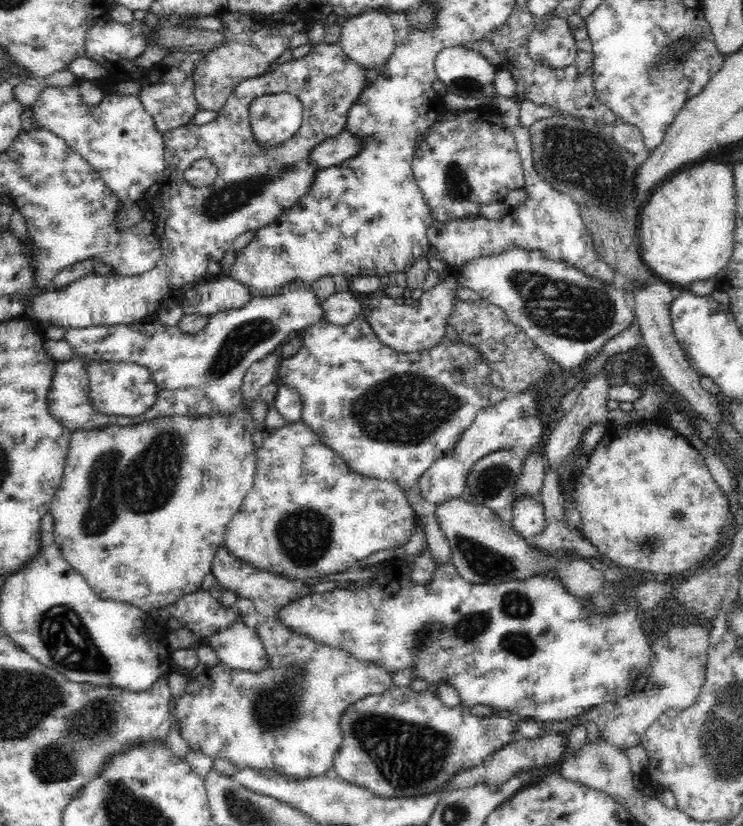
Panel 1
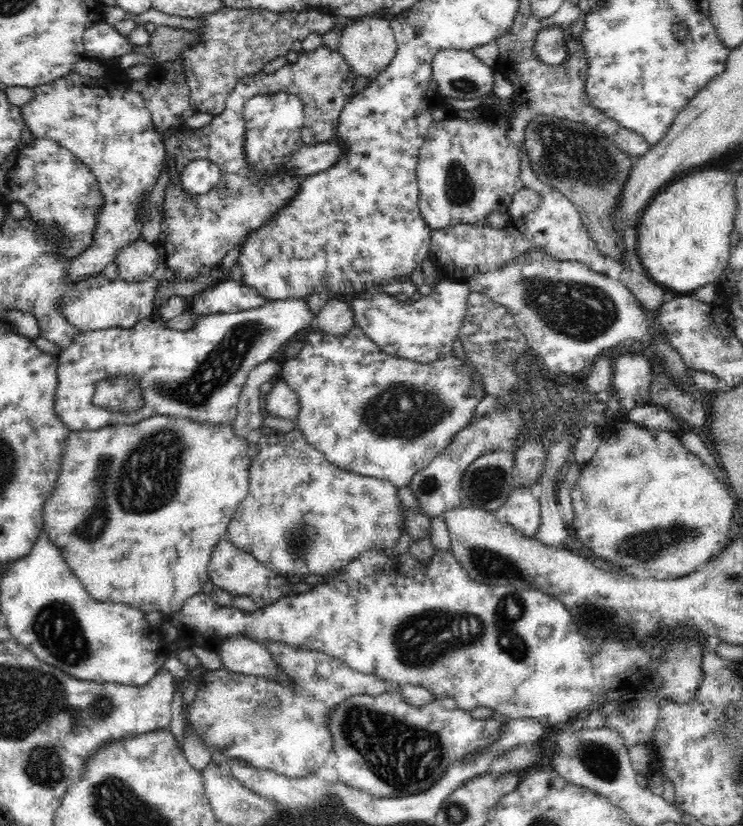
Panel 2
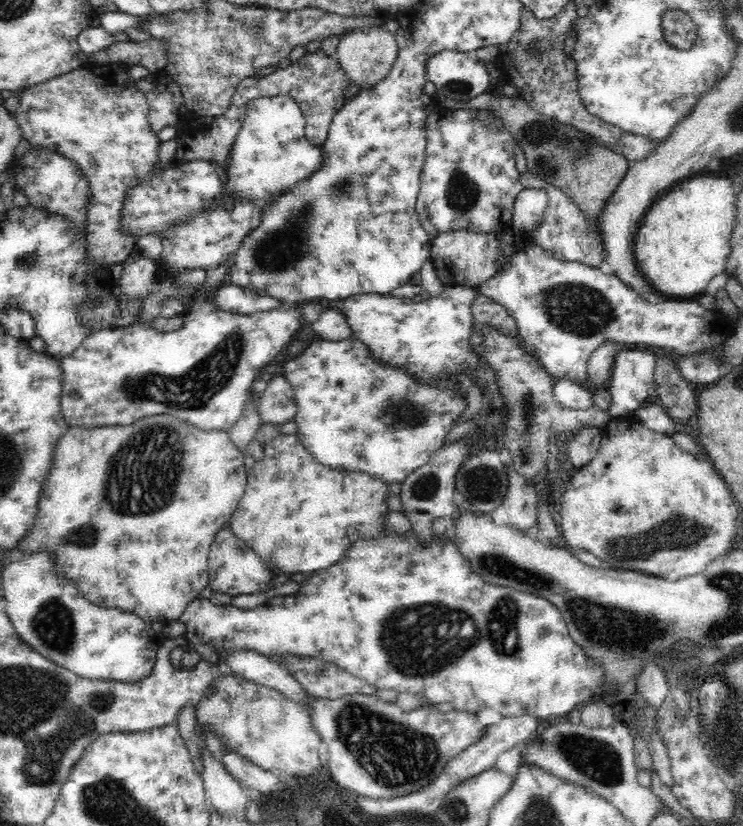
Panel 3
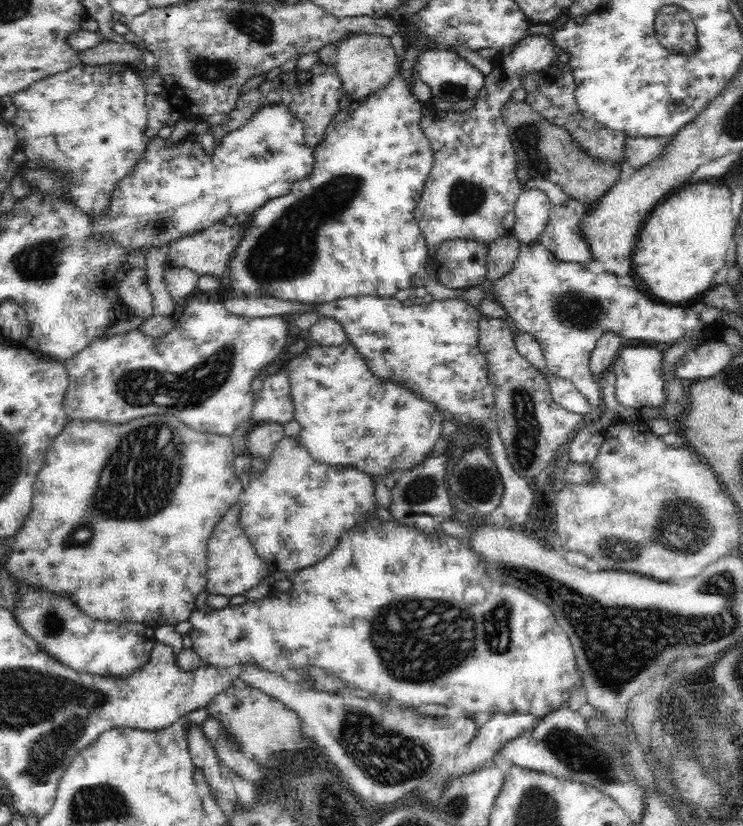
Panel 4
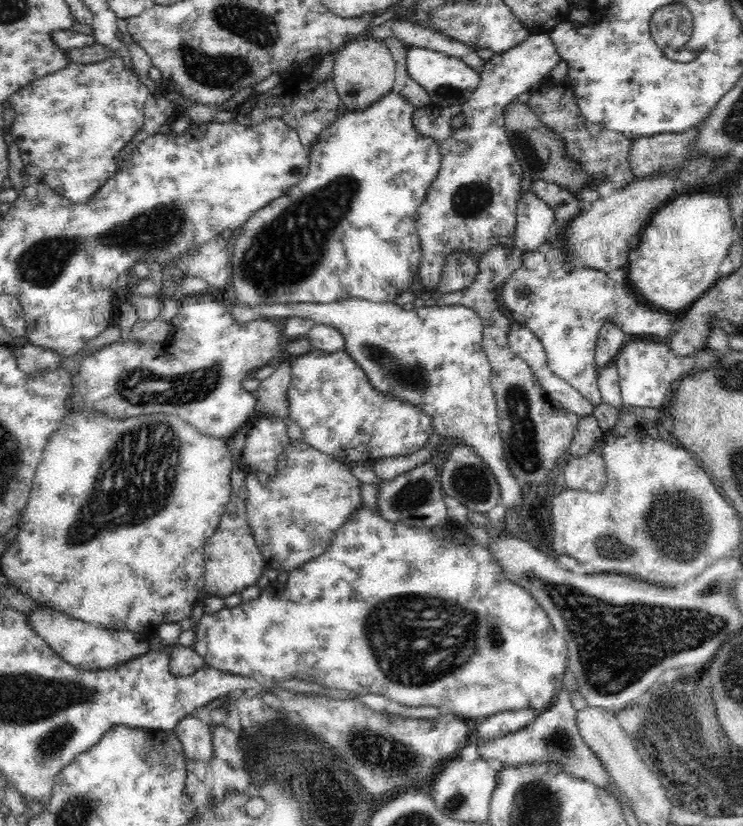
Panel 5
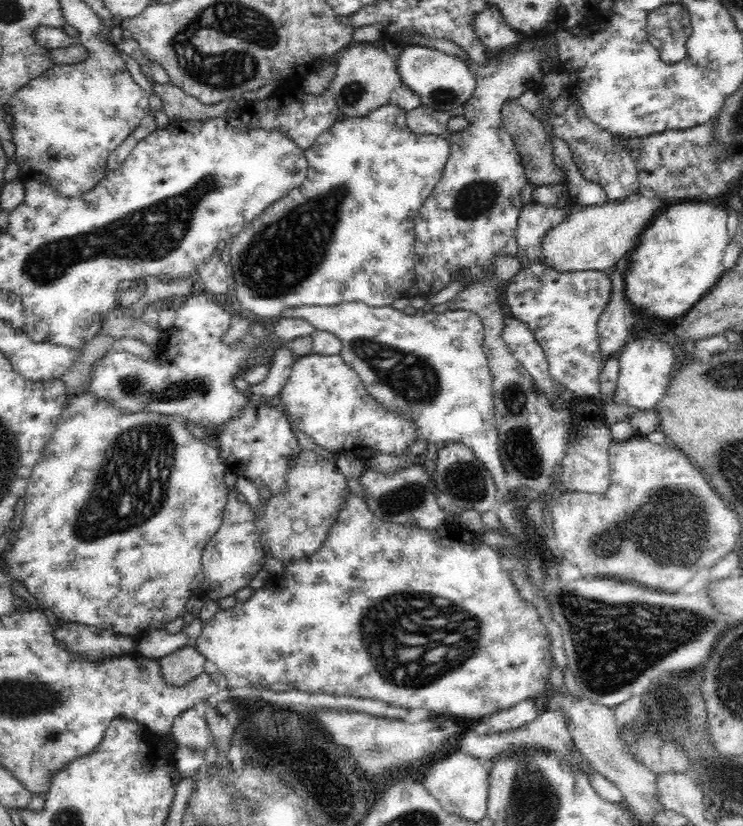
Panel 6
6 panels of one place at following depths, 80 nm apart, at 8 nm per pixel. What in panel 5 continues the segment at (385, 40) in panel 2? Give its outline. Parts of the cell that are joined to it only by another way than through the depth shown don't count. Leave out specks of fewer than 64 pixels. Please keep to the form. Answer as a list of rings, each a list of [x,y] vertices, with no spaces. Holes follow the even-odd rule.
[[[360,37],[348,42],[335,52],[335,66],[333,69],[332,81],[334,81],[336,92],[341,100],[342,111],[354,112],[364,110],[370,104],[376,104],[384,94],[388,94],[394,86],[395,65],[394,58],[390,54],[384,41],[372,37]]]

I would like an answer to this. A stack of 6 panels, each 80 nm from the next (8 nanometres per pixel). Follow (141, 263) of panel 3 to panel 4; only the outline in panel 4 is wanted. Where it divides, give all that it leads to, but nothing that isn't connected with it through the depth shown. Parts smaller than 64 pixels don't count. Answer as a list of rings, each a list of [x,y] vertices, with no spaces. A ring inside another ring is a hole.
[[[127,266],[126,276],[117,285],[119,300],[128,306],[131,316],[148,318],[154,316],[155,304],[146,285],[146,271],[138,267]]]

